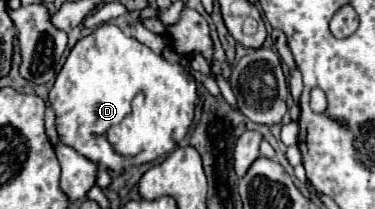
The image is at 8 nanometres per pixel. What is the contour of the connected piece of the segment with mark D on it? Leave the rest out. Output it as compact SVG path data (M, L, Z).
M103 25L77 41L71 49L53 89L49 91L49 105L57 115L57 133L63 145L73 147L97 165L121 173L127 167L155 161L179 145L195 119L199 89L197 79L183 63L171 63L163 55L155 55L149 47L135 37L127 37L115 25Z

